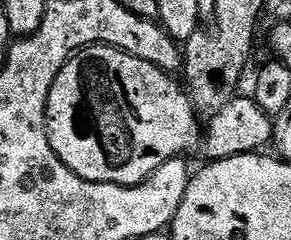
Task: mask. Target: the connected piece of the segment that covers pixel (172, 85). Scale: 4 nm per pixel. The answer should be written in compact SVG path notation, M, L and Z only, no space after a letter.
M99 44L87 46L86 49L78 51L74 57L66 61L64 68L60 72L60 76L56 76L56 80L52 84L50 95L48 96L46 131L48 132L48 140L56 152L56 156L60 156L63 164L72 172L76 172L76 176L80 176L84 180L99 182L100 184L116 184L117 186L138 186L144 180L151 178L156 172L156 168L168 164L168 160L186 156L189 150L196 149L202 142L202 134L198 131L198 121L200 121L200 118L190 102L190 95L184 89L183 83L179 79L178 83L174 78L177 77L171 76L165 70L156 68L148 60L140 60L126 50L121 50L115 46L103 46Z

